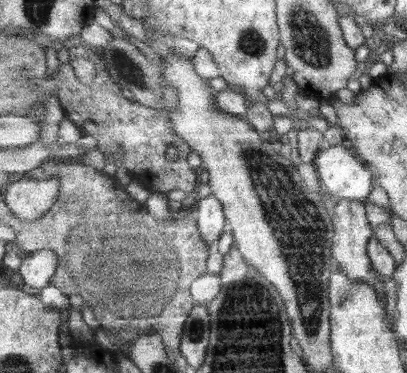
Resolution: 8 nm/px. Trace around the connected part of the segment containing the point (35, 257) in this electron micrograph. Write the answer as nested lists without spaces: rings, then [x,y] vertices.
[[[51,249],[24,254],[18,272],[26,285],[41,291],[51,284],[56,275],[58,260],[57,253]]]

